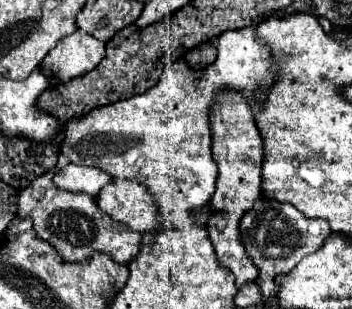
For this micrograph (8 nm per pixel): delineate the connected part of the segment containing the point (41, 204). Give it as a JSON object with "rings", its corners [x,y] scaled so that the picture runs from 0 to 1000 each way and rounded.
{"rings":[[[151,557],[99,576],[60,628],[48,654],[48,706],[82,706],[105,751],[105,770],[139,783],[185,848],[236,848],[264,816],[321,828],[338,854],[366,854],[395,822],[401,751],[378,751],[315,712],[276,673],[276,654],[253,628],[207,628],[151,595]]]}

